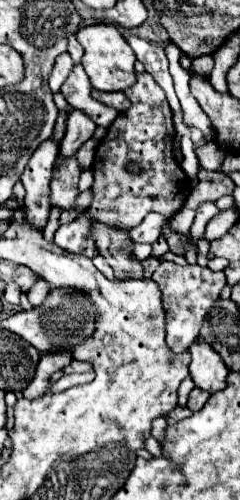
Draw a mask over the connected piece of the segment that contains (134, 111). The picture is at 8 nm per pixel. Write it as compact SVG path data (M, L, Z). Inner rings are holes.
M137 73L137 83L129 87L125 93L131 101L131 107L111 123L107 135L101 139L97 147L97 155L93 161L95 183L93 183L93 201L85 215L77 217L69 225L61 225L55 233L53 243L69 253L79 253L89 259L97 255L97 247L89 233L93 221L101 221L113 227L133 229L143 221L143 217L151 211L173 217L185 203L191 183L179 163L173 157L175 151L175 127L173 113L167 103L163 89L155 83L153 75ZM137 161L143 169L141 175L131 175L127 171L127 163Z

